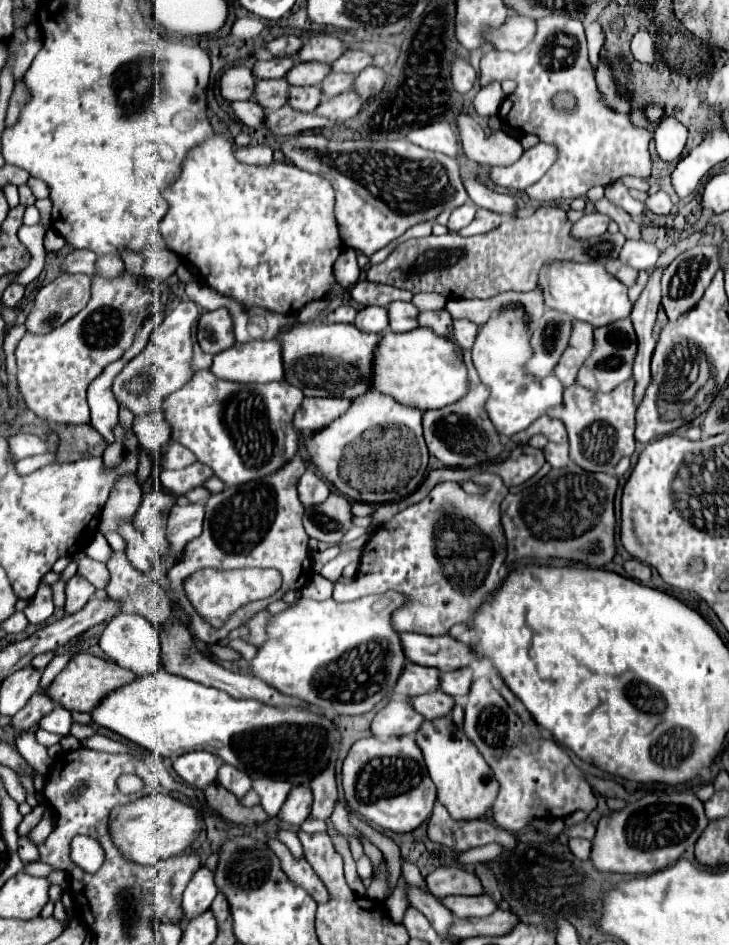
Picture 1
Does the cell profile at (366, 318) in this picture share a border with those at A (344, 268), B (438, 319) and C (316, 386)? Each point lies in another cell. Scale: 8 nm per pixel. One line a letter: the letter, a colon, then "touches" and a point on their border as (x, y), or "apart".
A: apart
B: apart
C: touches (364, 331)

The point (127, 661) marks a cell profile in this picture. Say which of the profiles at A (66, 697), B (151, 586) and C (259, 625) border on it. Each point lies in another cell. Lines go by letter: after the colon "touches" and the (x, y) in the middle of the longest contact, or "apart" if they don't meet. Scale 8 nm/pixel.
A: touches (120, 665)
B: touches (142, 617)
C: apart

